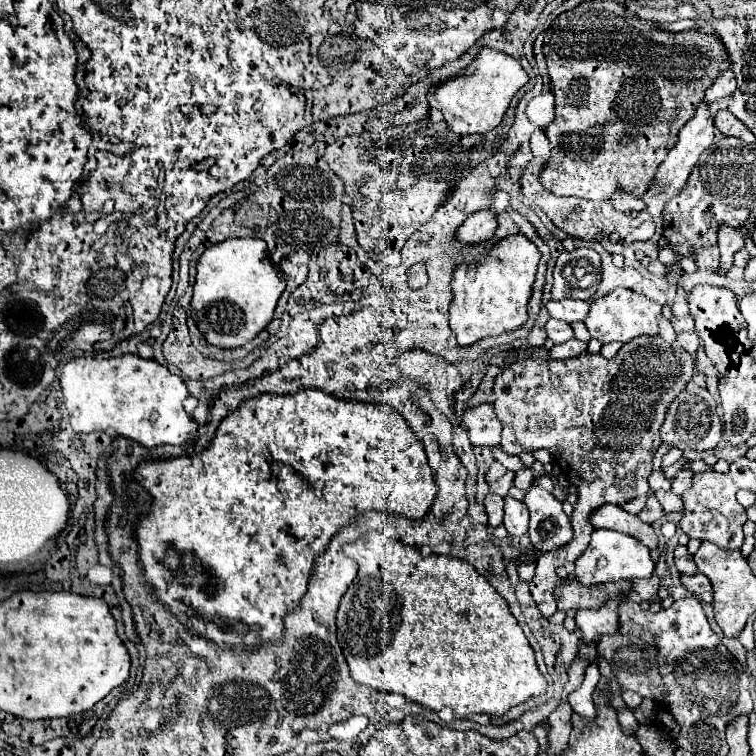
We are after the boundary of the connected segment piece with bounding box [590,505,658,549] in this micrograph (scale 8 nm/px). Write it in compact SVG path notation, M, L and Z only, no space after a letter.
M602 505L594 513L590 513L590 523L594 529L612 529L618 533L632 535L638 541L642 541L648 549L654 549L658 545L654 529L648 523L640 521L636 515L626 513L618 505Z

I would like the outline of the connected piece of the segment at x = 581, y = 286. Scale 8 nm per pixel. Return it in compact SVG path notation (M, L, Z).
M594 249L560 253L554 267L552 299L590 299L600 283L600 255Z

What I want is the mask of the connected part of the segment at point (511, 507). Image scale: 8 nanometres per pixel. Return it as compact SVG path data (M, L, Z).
M512 497L504 499L504 527L512 537L522 537L528 533L528 509L522 501L516 501Z

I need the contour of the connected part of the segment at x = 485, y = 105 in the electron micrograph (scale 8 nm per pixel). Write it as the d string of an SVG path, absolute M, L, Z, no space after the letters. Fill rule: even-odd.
M482 47L476 59L466 69L462 69L456 77L444 79L440 81L440 85L430 89L428 103L432 109L440 109L444 113L444 119L454 133L486 133L500 125L510 105L510 99L526 83L528 73L514 57L494 51L490 47Z

